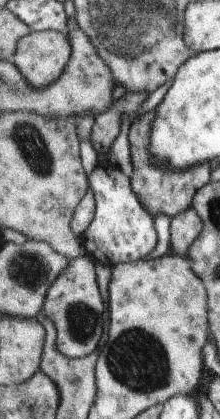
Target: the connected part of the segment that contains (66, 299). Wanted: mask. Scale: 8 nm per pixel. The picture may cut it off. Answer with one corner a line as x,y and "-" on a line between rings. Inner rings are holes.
88,255
72,260
48,290
43,312
57,327
57,346
67,356
83,358
94,353
104,335
106,305
100,293
97,264

